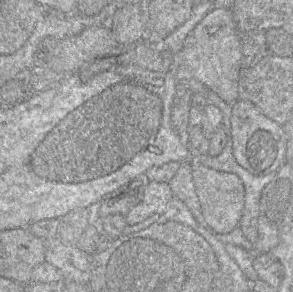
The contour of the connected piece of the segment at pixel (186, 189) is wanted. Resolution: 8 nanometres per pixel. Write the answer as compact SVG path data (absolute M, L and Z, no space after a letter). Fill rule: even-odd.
M181 163L178 171L168 184L173 197L184 202L196 221L208 232L211 232L209 230L210 226L205 221L201 212L200 202L193 182L192 165L190 163Z

